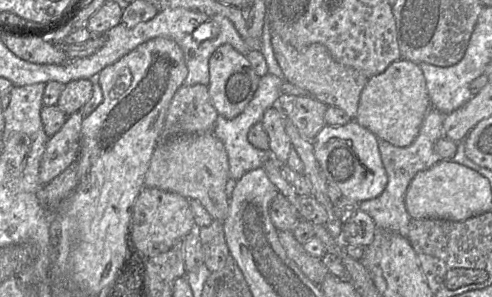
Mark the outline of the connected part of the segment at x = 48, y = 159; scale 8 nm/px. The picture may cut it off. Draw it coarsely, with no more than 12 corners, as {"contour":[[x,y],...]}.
{"contour":[[80,112],[68,115],[48,139],[40,163],[41,185],[77,161]]}

